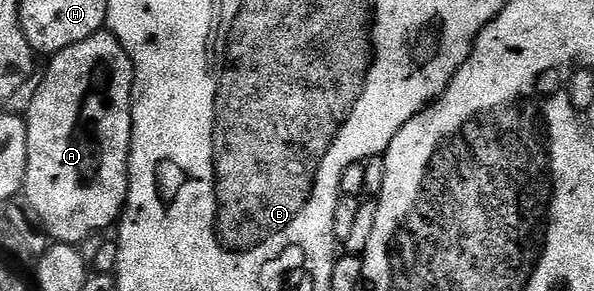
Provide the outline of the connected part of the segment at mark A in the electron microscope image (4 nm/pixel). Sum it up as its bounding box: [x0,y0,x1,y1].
[23,29,135,245]

